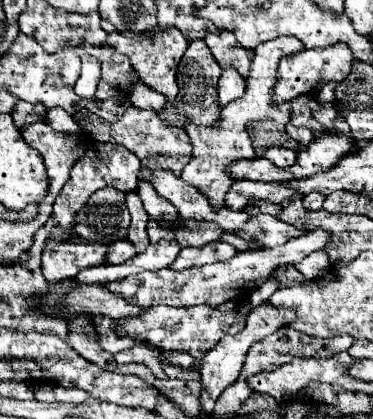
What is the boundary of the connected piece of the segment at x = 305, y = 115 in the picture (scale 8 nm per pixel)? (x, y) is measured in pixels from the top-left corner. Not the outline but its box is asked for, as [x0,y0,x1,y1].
[290,94,328,138]

